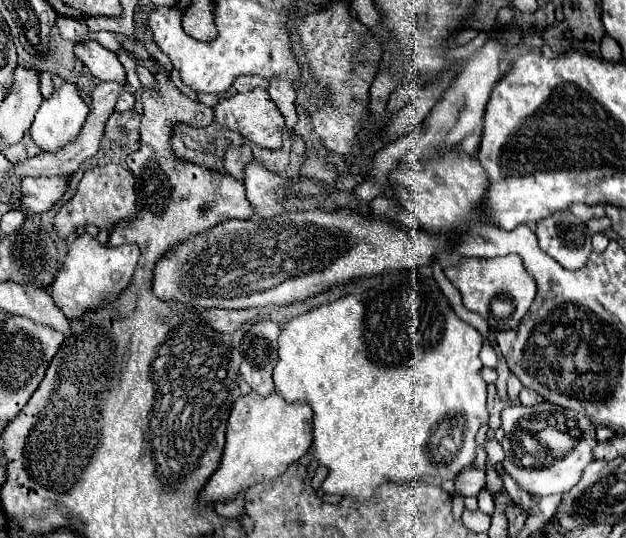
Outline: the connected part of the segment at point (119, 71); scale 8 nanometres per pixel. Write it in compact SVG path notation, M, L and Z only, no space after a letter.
M96 41L78 43L74 47L74 55L90 69L90 73L100 81L114 81L114 83L126 83L126 71L122 63L118 61L116 53L104 49Z

